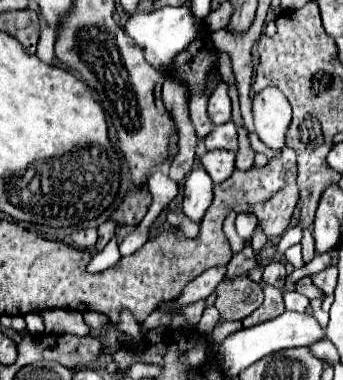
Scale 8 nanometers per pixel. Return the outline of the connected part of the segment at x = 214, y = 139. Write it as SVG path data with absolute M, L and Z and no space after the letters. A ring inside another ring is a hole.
M226 122L226 124L220 124L216 126L206 138L204 138L204 144L206 144L206 150L232 150L236 152L238 150L238 136L236 136L236 126L234 122Z

